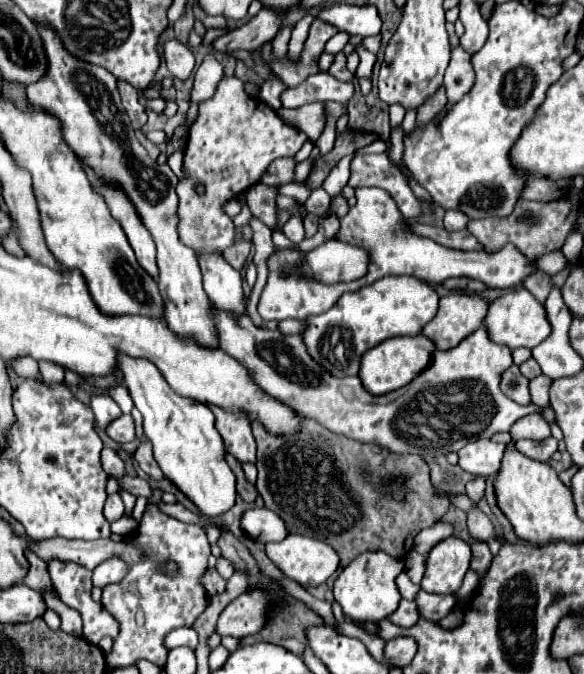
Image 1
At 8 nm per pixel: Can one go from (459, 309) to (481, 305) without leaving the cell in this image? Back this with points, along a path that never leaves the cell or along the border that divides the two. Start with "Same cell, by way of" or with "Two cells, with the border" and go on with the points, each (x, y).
Same cell, by way of (471, 313)

